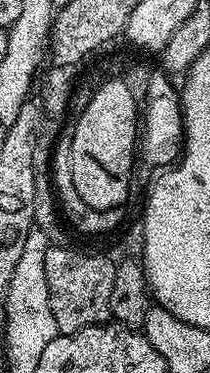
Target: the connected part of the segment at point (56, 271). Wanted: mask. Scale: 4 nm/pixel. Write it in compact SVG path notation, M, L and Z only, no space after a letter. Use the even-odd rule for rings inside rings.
M51 246L44 254L44 274L48 278L52 314L63 336L93 324L105 324L111 319L112 278L116 267L115 261L110 261L106 256L66 247Z

